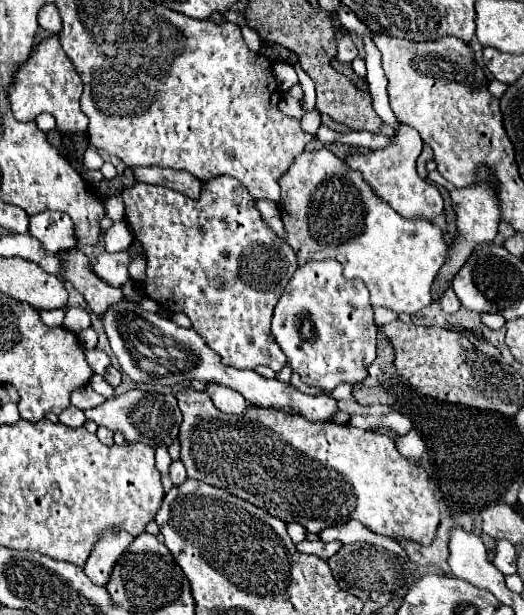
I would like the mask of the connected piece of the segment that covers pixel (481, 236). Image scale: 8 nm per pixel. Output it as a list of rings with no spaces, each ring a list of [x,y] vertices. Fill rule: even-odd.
[[[485,168],[479,170],[479,182],[467,186],[467,188],[459,188],[455,192],[451,192],[451,200],[453,200],[453,210],[457,214],[455,224],[457,224],[457,236],[455,242],[449,244],[447,248],[447,260],[443,264],[443,268],[437,274],[437,280],[433,282],[433,302],[437,302],[441,298],[441,294],[451,286],[455,274],[461,270],[461,266],[467,262],[467,258],[475,252],[475,248],[483,242],[491,242],[497,234],[497,226],[501,222],[501,212],[499,212],[499,202],[495,192],[491,190],[491,182],[489,182],[489,172]]]

